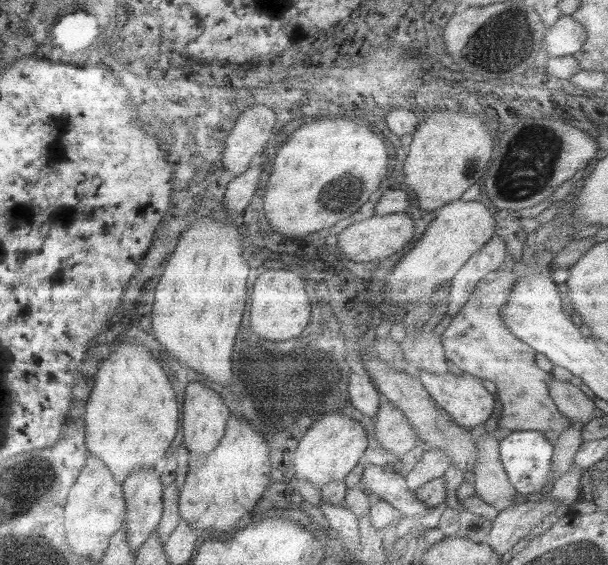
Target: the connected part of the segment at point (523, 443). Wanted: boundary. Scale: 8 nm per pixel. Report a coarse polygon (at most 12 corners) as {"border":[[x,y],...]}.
{"border":[[534,430],[498,444],[518,494],[546,492],[553,446]]}

